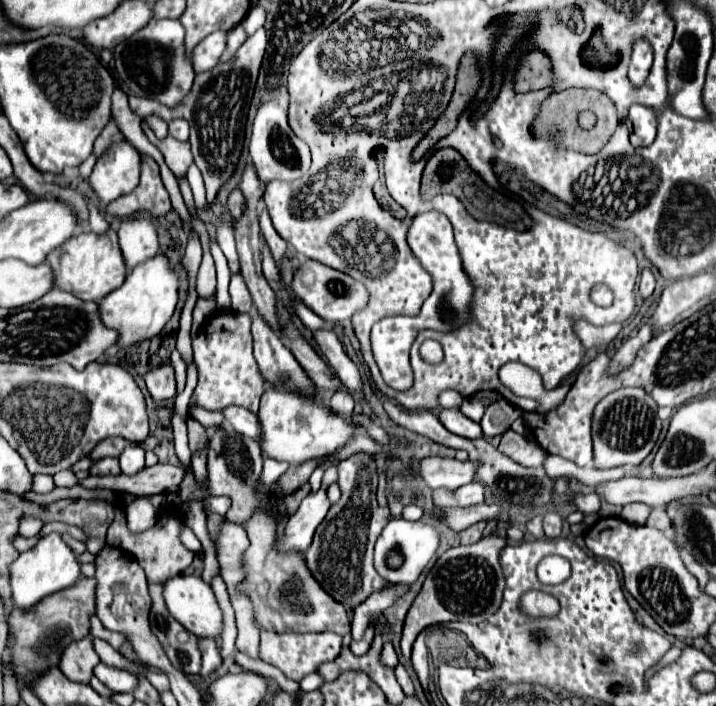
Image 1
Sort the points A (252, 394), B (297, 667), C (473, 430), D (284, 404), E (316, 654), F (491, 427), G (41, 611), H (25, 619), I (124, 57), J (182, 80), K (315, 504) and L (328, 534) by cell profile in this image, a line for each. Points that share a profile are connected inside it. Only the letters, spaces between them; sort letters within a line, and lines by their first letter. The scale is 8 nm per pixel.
A
B E
C
D
F
G H
I J
K
L

